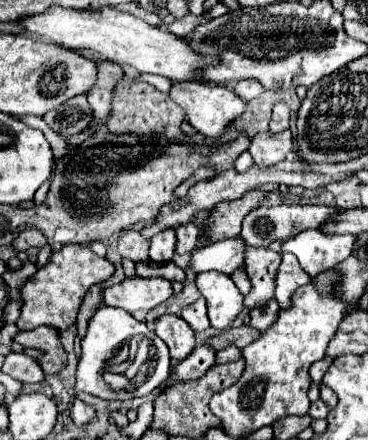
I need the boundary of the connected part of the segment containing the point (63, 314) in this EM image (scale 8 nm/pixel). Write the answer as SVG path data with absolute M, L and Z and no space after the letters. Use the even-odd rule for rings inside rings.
M68 244L60 252L54 252L48 258L48 264L40 268L22 288L22 312L16 320L20 330L34 330L42 324L54 326L58 330L66 330L66 326L76 322L82 300L94 284L102 284L104 280L114 276L114 264L106 258L96 256L88 246Z

